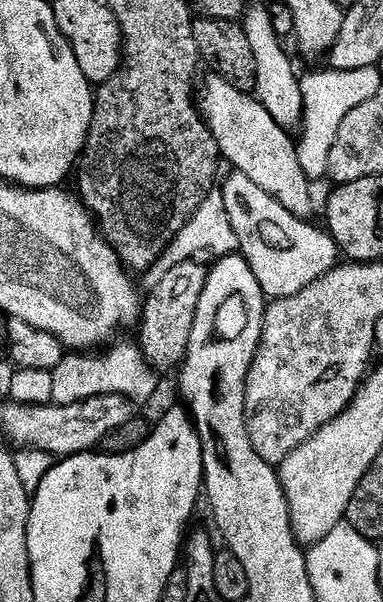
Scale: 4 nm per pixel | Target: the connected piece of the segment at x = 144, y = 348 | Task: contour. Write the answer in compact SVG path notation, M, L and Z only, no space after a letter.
M193 258L174 266L158 286L154 286L142 304L142 319L139 321L140 340L138 347L144 359L157 370L175 369L183 361L190 330L194 326L194 314L198 310L198 298L202 296L204 283L208 277L208 268L200 265L199 259Z

